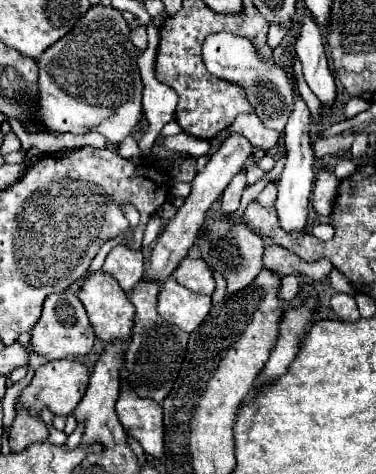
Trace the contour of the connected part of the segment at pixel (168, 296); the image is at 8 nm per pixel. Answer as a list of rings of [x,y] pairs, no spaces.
[[[174,277],[162,283],[158,295],[158,313],[172,325],[186,333],[192,333],[208,315],[212,303],[208,295],[198,295],[178,285]]]

